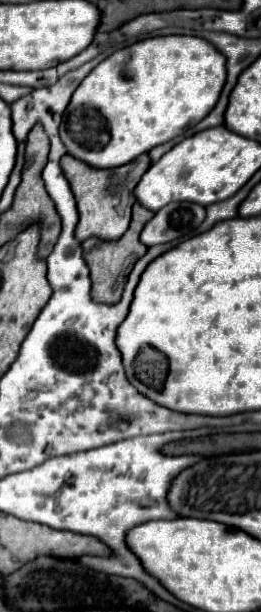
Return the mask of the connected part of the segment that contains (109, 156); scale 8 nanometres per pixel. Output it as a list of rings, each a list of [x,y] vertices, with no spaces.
[[[187,35],[149,37],[115,51],[83,79],[65,109],[59,137],[67,155],[75,155],[75,159],[83,159],[83,163],[89,163],[91,167],[121,167],[139,155],[149,153],[153,147],[175,139],[187,127],[197,125],[215,107],[223,85],[225,57],[205,39]]]

